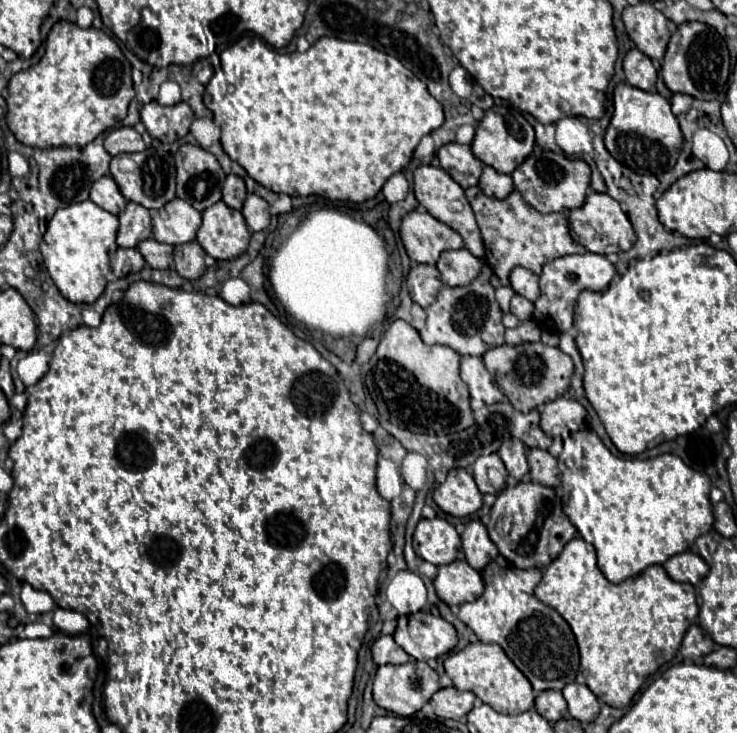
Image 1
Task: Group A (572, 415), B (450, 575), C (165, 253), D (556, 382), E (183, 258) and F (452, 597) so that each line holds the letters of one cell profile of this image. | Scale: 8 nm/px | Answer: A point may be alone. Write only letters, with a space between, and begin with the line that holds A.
A
B F
C
D
E

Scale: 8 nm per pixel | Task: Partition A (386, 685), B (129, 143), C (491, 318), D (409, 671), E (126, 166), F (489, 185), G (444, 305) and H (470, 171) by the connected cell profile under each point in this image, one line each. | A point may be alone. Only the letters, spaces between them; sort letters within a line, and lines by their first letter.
A D
B
C G
E
F
H

